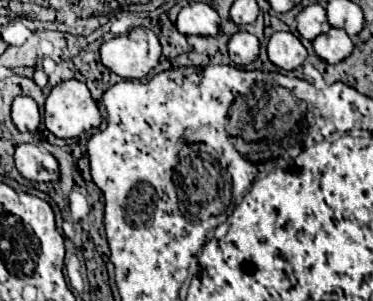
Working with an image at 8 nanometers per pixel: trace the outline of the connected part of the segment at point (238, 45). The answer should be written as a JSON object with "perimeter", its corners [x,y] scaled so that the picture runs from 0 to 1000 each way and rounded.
{"perimeter":[[[635,106],[614,133],[614,193],[641,219],[662,219],[689,199],[694,159],[700,159],[700,146],[694,146],[689,120],[678,120],[668,106]]]}

